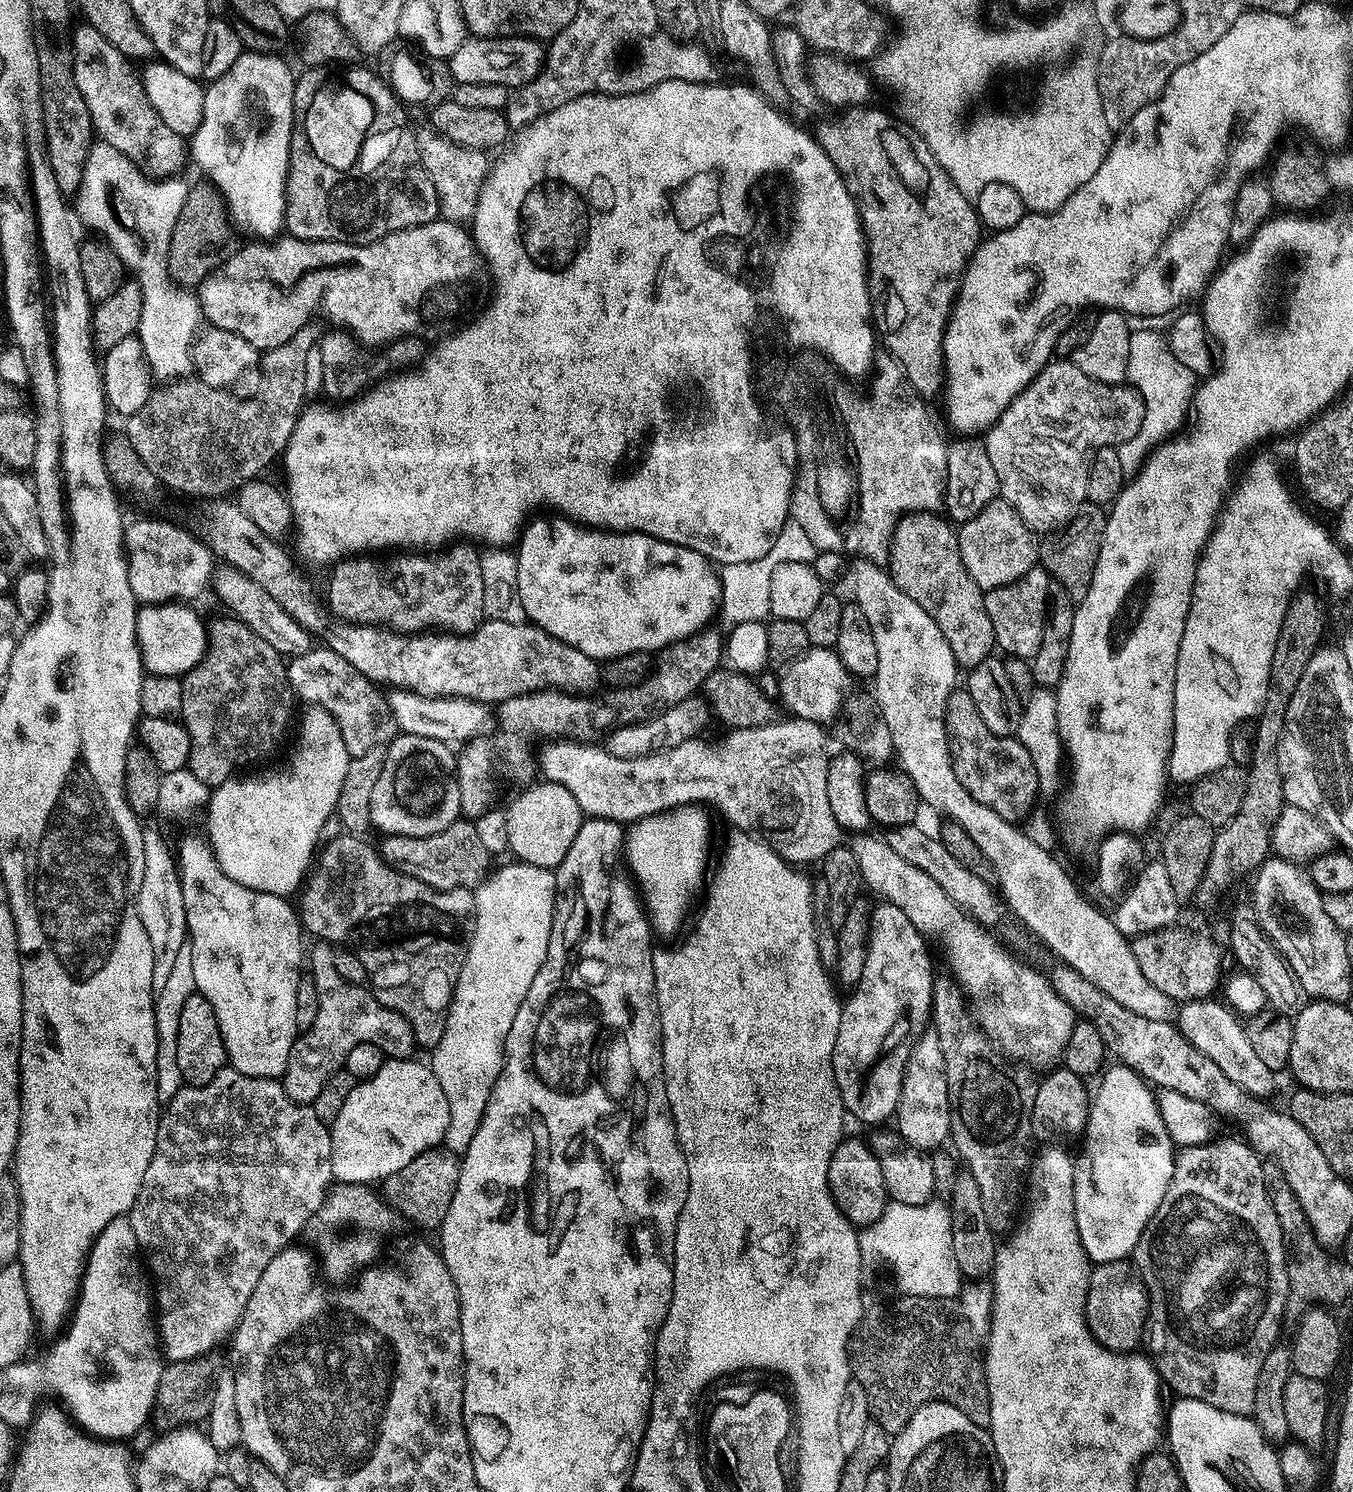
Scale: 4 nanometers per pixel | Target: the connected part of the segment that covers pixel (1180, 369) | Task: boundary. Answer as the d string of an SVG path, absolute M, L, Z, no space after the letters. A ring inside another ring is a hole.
M1137 327L1132 334L1132 363L1130 365L1130 380L1136 390L1144 398L1144 421L1138 430L1138 434L1134 434L1134 438L1130 438L1126 442L1122 442L1118 446L1118 458L1122 458L1122 466L1125 473L1135 474L1144 466L1144 461L1148 459L1150 450L1157 446L1163 445L1169 438L1175 437L1181 431L1180 419L1184 415L1189 415L1190 405L1194 400L1194 393L1198 387L1198 380L1191 368L1179 360L1172 347L1166 339L1165 333L1155 332L1152 328Z

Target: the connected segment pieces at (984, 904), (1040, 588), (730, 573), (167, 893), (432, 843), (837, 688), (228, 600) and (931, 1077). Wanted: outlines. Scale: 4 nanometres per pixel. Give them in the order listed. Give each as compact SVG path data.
M896 826L891 829L892 836L887 837L887 842L894 848L895 853L906 858L911 865L920 868L930 874L934 881L942 886L942 890L949 895L957 906L963 908L980 925L993 926L1000 920L1000 908L1002 910L1002 900L997 889L993 885L982 882L978 874L970 874L950 850L940 841L939 835L923 832L917 826Z
M1037 566L1022 574L1018 582L1010 582L1006 586L998 586L985 591L986 614L990 614L990 626L994 626L996 635L996 648L1004 651L1008 656L1017 656L1023 660L1031 661L1034 654L1038 654L1038 646L1042 646L1042 630L1048 620L1050 607L1050 577L1048 571L1042 566Z
M788 519L783 524L782 534L775 542L770 554L755 559L754 562L738 562L721 567L721 607L720 616L724 618L721 629L730 633L737 625L748 622L765 621L770 615L770 578L778 564L788 561L813 563L819 557L817 548L811 543L803 527L798 522Z
M144 828L142 834L142 850L146 854L146 870L142 870L142 886L136 895L136 913L142 918L142 926L150 937L150 946L154 950L153 993L162 990L168 981L174 958L188 938L186 926L186 910L182 906L182 886L180 871L174 850L164 841L164 836L156 828Z
M458 818L446 830L438 830L438 834L429 836L390 836L378 844L378 851L384 861L404 872L407 876L418 878L418 882L426 882L426 886L438 890L454 890L455 888L475 889L489 875L488 860L490 854L478 835L475 823L468 818Z
M809 647L808 651L787 665L784 673L780 672L778 700L789 708L797 720L809 720L821 726L828 726L832 719L837 719L845 702L846 689L850 683L848 671L842 666L835 650L830 648Z
M231 566L218 568L211 573L210 587L217 592L219 603L224 608L228 607L225 609L236 619L250 626L250 630L254 630L258 638L274 646L274 650L281 658L295 658L306 654L314 647L314 640L309 632L293 616L286 614L286 610L282 610L282 606L278 606L278 602L274 602L274 598L270 598L270 594L266 594L266 590L258 586L258 582L254 582L254 578L250 578L242 570Z
M925 1031L912 1048L902 1078L902 1094L894 1117L895 1131L907 1144L921 1150L936 1150L943 1140L949 1139L952 1131L950 1122L950 1094L944 1073L944 1055L935 1031Z

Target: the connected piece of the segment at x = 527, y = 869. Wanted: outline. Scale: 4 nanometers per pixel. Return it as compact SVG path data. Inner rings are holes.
M521 862L513 863L497 872L495 869L475 889L476 914L470 929L468 951L460 977L456 979L456 987L452 989L452 999L444 1018L444 1033L430 1052L432 1073L438 1078L442 1094L446 1094L446 1102L450 1105L450 1126L446 1126L442 1144L448 1151L457 1154L467 1150L478 1126L482 1126L486 1102L490 1102L494 1082L498 1082L498 1074L504 1068L504 1043L510 1034L514 1014L518 1014L518 1006L522 1006L526 990L530 990L530 982L534 982L534 974L538 974L546 958L552 915L556 913L555 871Z

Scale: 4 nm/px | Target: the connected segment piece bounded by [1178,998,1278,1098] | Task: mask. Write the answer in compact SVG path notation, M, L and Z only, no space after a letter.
M1209 998L1207 1000L1190 1000L1181 1003L1178 1008L1178 1027L1181 1034L1195 1048L1202 1050L1208 1058L1217 1063L1218 1068L1222 1070L1222 1074L1226 1074L1226 1078L1230 1078L1230 1082L1242 1086L1245 1092L1249 1092L1251 1096L1268 1098L1268 1095L1276 1088L1277 1073L1272 1072L1270 1066L1266 1066L1266 1062L1262 1062L1262 1058L1258 1058L1257 1052L1250 1046L1250 1038L1246 1034L1241 1017L1233 1012L1227 1003L1217 1000L1216 998Z

